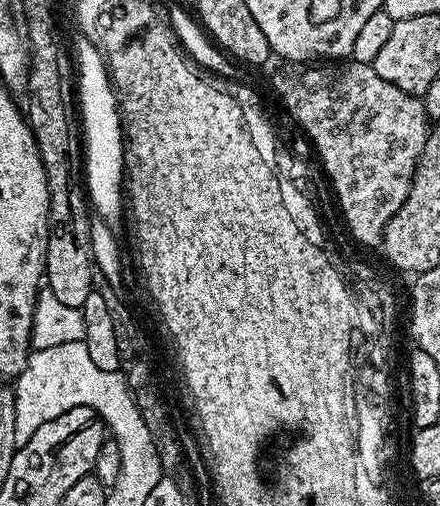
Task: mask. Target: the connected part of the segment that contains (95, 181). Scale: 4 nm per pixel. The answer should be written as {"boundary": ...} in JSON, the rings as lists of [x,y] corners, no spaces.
{"boundary":[[[82,32],[76,33],[74,52],[78,64],[78,98],[84,130],[86,148],[86,172],[84,186],[95,215],[104,221],[112,231],[119,231],[122,224],[122,204],[124,205],[123,121],[118,107],[118,96],[111,83],[107,61],[95,44]]]}

